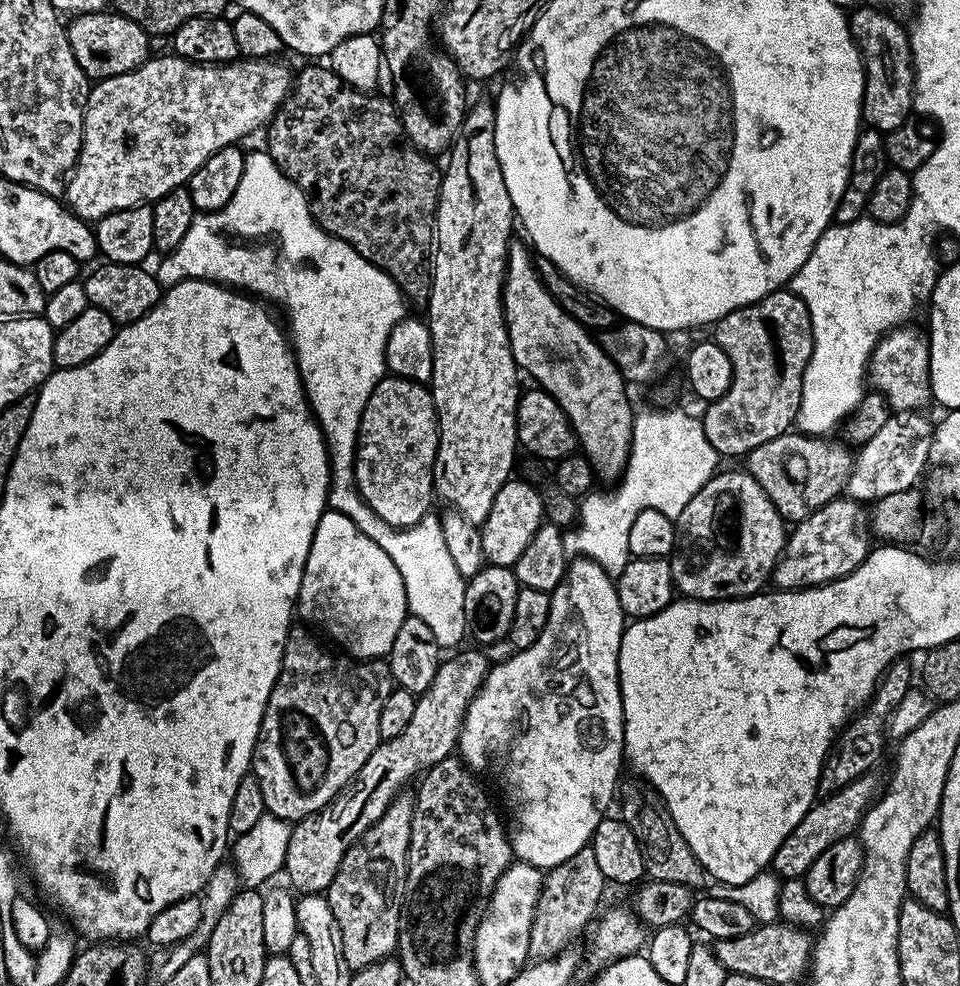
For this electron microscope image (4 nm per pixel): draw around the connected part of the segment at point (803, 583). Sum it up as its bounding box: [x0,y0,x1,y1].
[771,498,870,592]

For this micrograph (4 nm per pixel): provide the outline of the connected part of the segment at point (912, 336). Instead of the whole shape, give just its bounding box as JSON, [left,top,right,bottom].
[867,326,933,413]

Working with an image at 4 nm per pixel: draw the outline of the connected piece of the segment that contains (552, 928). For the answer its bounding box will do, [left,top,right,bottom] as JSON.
[529,846,606,962]

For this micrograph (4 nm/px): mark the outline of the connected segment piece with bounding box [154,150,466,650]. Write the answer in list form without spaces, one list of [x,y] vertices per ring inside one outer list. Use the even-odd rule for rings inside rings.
[[[267,150],[247,153],[246,170],[242,174],[242,182],[238,182],[238,190],[234,190],[234,198],[230,198],[230,202],[217,212],[197,214],[194,222],[190,222],[190,230],[186,230],[186,238],[182,238],[176,249],[161,260],[164,261],[154,268],[161,289],[173,288],[183,280],[210,280],[233,290],[243,290],[269,305],[277,304],[284,308],[288,315],[286,328],[290,333],[292,350],[296,353],[296,365],[300,371],[300,381],[304,384],[304,395],[308,398],[308,406],[324,433],[324,444],[328,447],[328,508],[346,514],[346,518],[354,521],[362,534],[378,542],[378,546],[390,554],[390,562],[398,566],[406,586],[409,613],[422,618],[422,622],[434,630],[434,638],[438,638],[441,649],[452,650],[463,645],[464,636],[466,640],[466,577],[458,574],[458,569],[450,558],[450,550],[446,550],[446,538],[442,538],[439,519],[429,514],[409,528],[391,528],[382,522],[382,518],[378,518],[378,514],[374,514],[374,510],[370,510],[370,506],[366,506],[356,489],[356,443],[360,437],[360,419],[374,386],[378,386],[378,382],[386,375],[384,351],[390,330],[394,330],[396,323],[406,316],[406,297],[399,286],[384,273],[383,268],[375,268],[367,256],[358,254],[358,250],[316,225],[304,191],[290,182],[282,170],[278,170]]]

